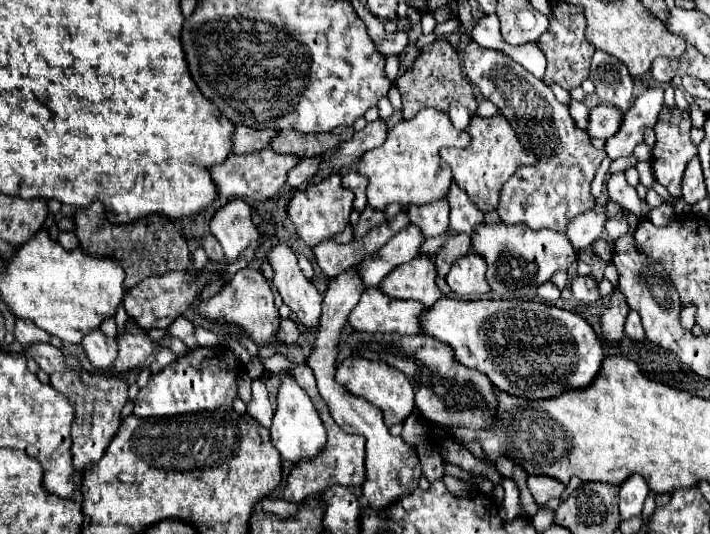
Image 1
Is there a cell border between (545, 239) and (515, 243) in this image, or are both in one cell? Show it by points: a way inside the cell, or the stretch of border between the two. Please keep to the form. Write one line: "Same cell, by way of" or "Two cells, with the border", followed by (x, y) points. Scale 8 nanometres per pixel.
Same cell, by way of (537, 241)

